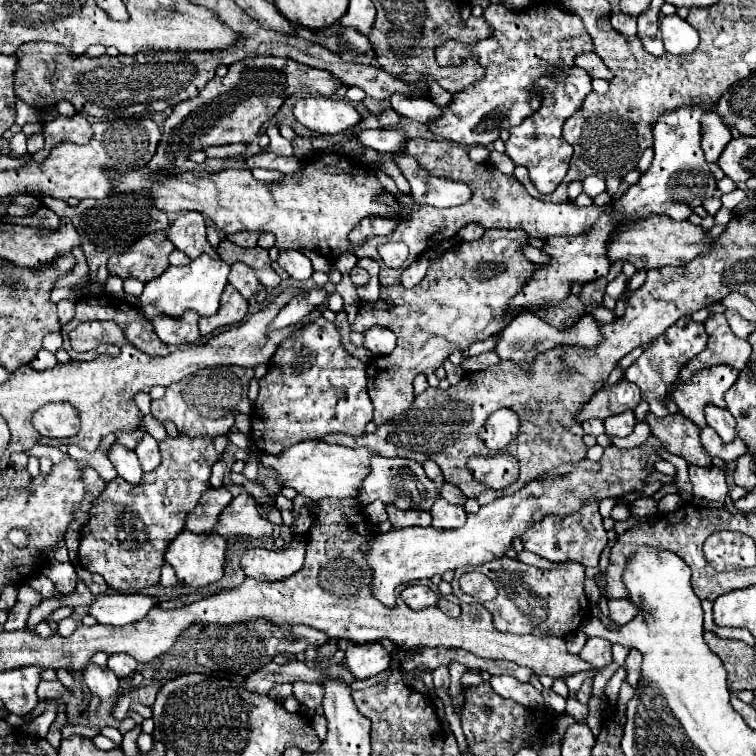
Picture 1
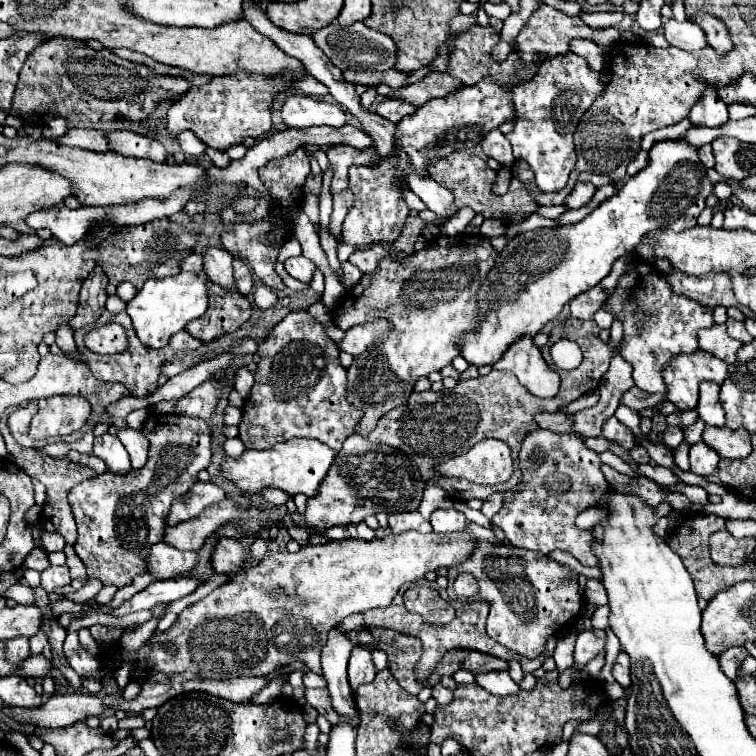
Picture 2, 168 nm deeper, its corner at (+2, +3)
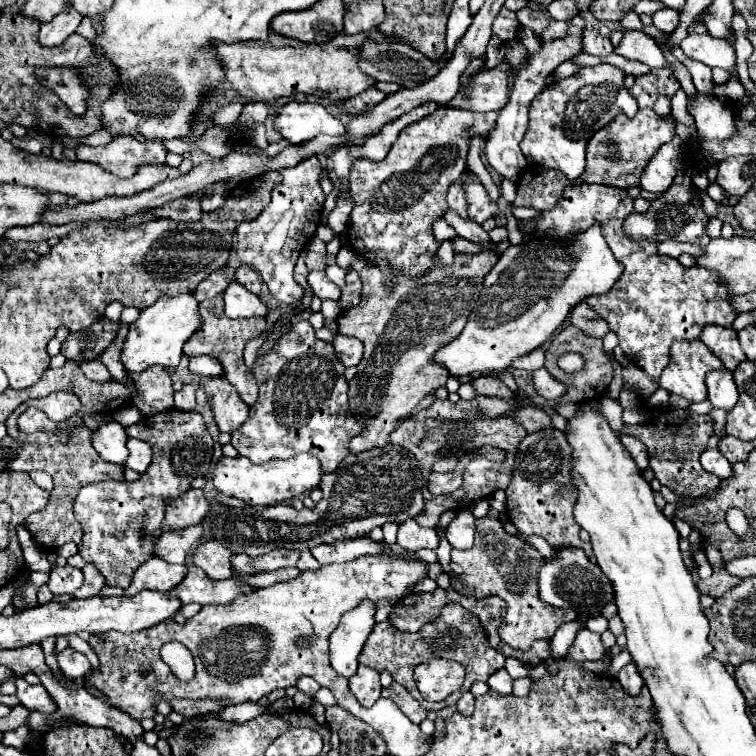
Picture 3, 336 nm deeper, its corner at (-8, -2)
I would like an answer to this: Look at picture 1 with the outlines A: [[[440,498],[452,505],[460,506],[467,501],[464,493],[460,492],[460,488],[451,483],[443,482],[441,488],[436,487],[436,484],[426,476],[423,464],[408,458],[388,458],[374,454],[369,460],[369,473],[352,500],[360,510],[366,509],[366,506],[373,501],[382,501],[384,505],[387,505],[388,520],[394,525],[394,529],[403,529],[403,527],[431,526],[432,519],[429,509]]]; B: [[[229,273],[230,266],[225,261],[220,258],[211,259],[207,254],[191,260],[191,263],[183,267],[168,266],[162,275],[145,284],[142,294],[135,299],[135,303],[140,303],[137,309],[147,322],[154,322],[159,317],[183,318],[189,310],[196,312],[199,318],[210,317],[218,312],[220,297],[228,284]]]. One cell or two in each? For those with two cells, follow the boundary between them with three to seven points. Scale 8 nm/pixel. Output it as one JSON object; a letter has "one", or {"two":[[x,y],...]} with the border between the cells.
{"A":{"two":[[387,506],[393,505],[400,509],[416,508],[428,512]]},"B":"one"}

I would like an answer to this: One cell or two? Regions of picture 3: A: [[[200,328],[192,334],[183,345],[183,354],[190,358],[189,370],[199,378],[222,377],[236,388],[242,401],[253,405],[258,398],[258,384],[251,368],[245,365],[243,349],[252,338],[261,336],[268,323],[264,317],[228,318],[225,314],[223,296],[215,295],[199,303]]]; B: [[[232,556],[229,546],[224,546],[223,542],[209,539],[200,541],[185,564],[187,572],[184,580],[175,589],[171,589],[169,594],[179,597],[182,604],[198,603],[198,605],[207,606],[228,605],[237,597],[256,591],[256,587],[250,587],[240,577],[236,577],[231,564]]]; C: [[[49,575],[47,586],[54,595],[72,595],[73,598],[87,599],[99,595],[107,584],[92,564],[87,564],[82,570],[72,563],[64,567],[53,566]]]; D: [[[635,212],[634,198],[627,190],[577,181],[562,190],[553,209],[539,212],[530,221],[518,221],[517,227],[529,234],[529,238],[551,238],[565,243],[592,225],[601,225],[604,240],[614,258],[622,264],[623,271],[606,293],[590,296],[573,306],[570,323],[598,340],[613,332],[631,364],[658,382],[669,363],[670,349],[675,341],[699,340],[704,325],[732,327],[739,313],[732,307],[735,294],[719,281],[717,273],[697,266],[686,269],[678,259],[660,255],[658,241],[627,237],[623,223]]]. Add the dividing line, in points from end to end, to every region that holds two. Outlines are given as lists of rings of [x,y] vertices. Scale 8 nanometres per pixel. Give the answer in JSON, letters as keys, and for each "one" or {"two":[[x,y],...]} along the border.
{"A":{"two":[[190,358],[200,354],[209,354],[221,364],[224,375]]},"B":{"two":[[189,560],[213,579],[222,579],[234,575]]},"C":{"two":[[82,570],[81,584],[72,594]]},"D":{"two":[[582,302],[585,302],[607,322],[609,331]]}}

